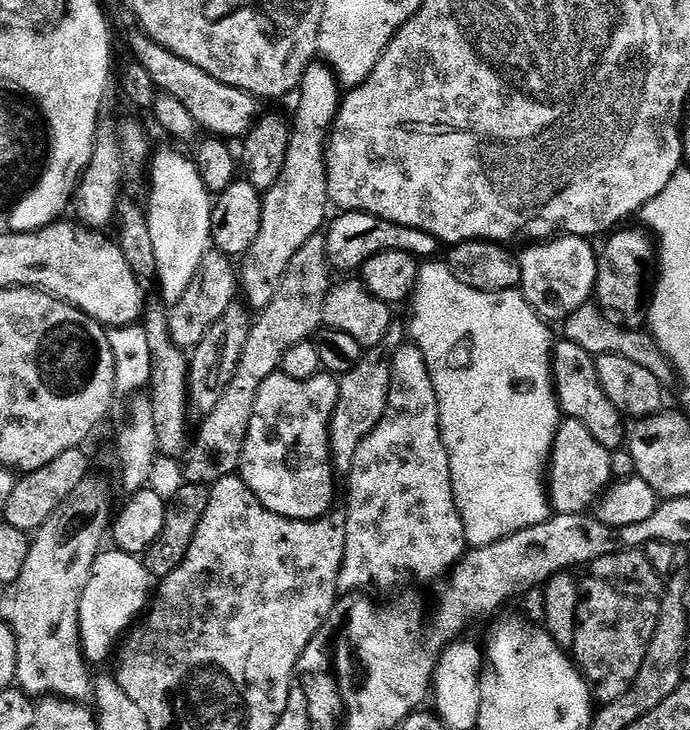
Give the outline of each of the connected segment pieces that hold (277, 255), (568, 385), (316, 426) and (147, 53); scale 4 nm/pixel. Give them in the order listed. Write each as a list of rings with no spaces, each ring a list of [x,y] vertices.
[[[309,63],[300,77],[300,87],[295,97],[296,117],[290,120],[284,165],[272,187],[263,193],[262,224],[258,238],[254,238],[254,246],[250,246],[243,257],[244,265],[241,263],[238,268],[238,284],[247,307],[252,310],[270,306],[270,298],[274,298],[274,290],[278,290],[278,282],[286,266],[290,266],[290,258],[294,258],[294,254],[298,254],[298,250],[302,250],[302,246],[306,246],[306,242],[310,242],[319,233],[316,231],[320,227],[321,231],[326,224],[324,207],[330,204],[326,145],[336,122],[336,113],[340,111],[342,91],[337,73],[327,63],[316,63]]]
[[[567,338],[561,339],[552,350],[552,387],[556,390],[556,400],[560,403],[560,411],[569,420],[582,422],[590,434],[594,434],[594,442],[609,450],[620,450],[626,444],[626,420],[606,398],[606,390],[598,382],[596,373],[596,357],[592,353],[582,350]]]
[[[277,374],[266,378],[262,382],[262,386],[258,390],[256,395],[256,401],[254,402],[254,410],[252,411],[252,417],[248,423],[248,433],[244,439],[244,445],[242,446],[242,454],[240,455],[240,467],[238,469],[238,475],[257,498],[262,502],[262,506],[266,506],[274,514],[279,516],[285,516],[291,520],[319,520],[327,517],[328,512],[332,508],[332,503],[336,500],[336,476],[332,473],[332,463],[334,463],[334,457],[332,454],[332,442],[328,438],[328,426],[332,423],[332,415],[334,414],[334,406],[338,402],[338,390],[340,389],[337,377],[332,374],[317,374],[306,378],[305,380],[299,380],[298,378],[290,378],[283,374]]]
[[[142,30],[137,31],[137,36],[129,38],[128,48],[136,55],[133,56],[135,63],[141,64],[146,74],[150,74],[153,85],[160,92],[170,94],[170,98],[178,98],[178,102],[182,102],[182,106],[190,110],[190,118],[194,118],[194,122],[203,131],[204,128],[208,131],[205,133],[216,138],[240,138],[247,133],[255,119],[254,112],[258,104],[257,97],[252,93],[218,82],[213,76],[206,74],[206,70],[198,70],[194,62],[186,62],[186,58],[166,50],[166,46],[151,40]]]

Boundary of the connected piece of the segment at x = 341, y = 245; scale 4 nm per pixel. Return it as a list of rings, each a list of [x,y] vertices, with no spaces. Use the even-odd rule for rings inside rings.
[[[341,211],[340,217],[336,221],[329,223],[326,228],[326,233],[323,237],[324,251],[328,253],[329,265],[336,266],[336,263],[340,263],[344,268],[356,268],[356,270],[363,269],[363,266],[367,260],[374,254],[379,252],[385,252],[386,250],[398,250],[399,252],[407,252],[409,256],[413,258],[432,258],[438,248],[438,242],[430,234],[426,234],[422,230],[414,230],[410,226],[402,226],[401,224],[395,224],[389,220],[383,220],[377,216],[371,216],[365,212],[346,212]]]

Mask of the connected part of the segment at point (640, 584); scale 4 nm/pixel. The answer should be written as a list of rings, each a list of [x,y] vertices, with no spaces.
[[[624,550],[624,566],[632,578],[626,578],[634,582],[636,586],[580,586],[580,601],[576,607],[576,633],[570,645],[574,663],[580,669],[593,697],[601,705],[614,702],[622,698],[632,688],[636,681],[638,670],[644,661],[644,649],[650,635],[650,629],[658,615],[660,601],[662,599],[662,580],[656,577],[653,561],[643,551],[632,550],[632,562],[630,562],[630,550]]]

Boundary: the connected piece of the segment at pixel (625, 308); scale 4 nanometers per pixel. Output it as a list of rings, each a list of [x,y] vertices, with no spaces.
[[[637,227],[638,229],[623,228],[613,231],[607,237],[609,240],[605,242],[604,249],[602,247],[599,249],[596,258],[594,296],[599,307],[605,313],[611,314],[624,322],[636,322],[632,320],[638,319],[639,316],[641,319],[642,309],[650,296],[650,272],[648,276],[648,267],[651,264],[653,267],[657,263],[658,248],[653,237],[647,231],[641,230],[639,227]]]

